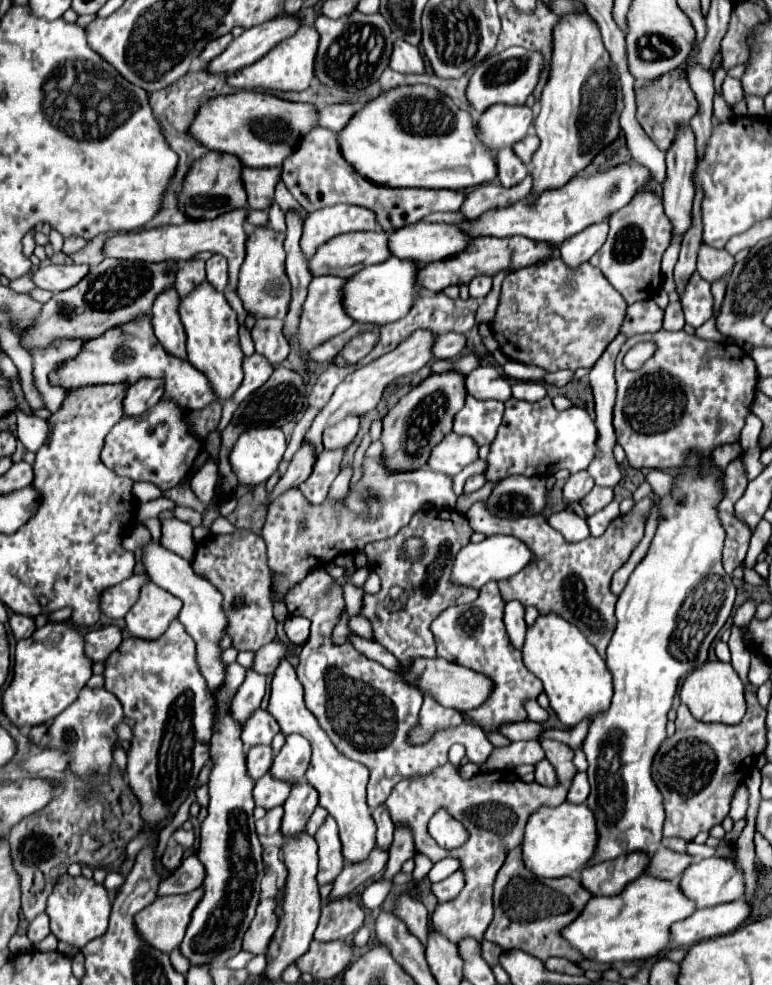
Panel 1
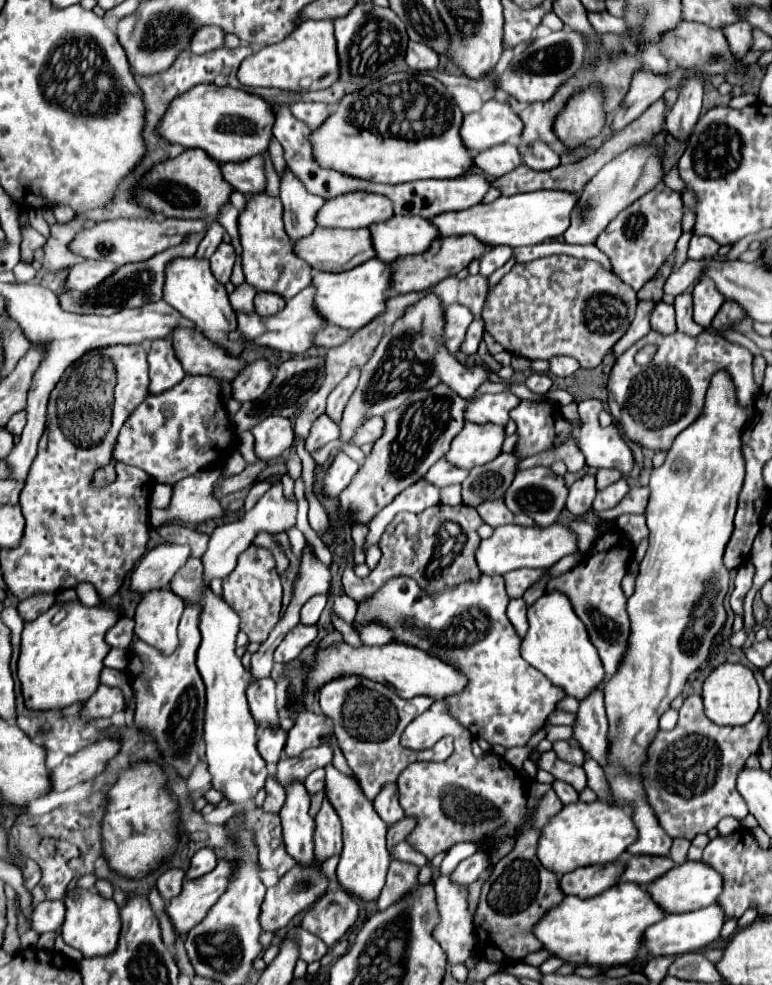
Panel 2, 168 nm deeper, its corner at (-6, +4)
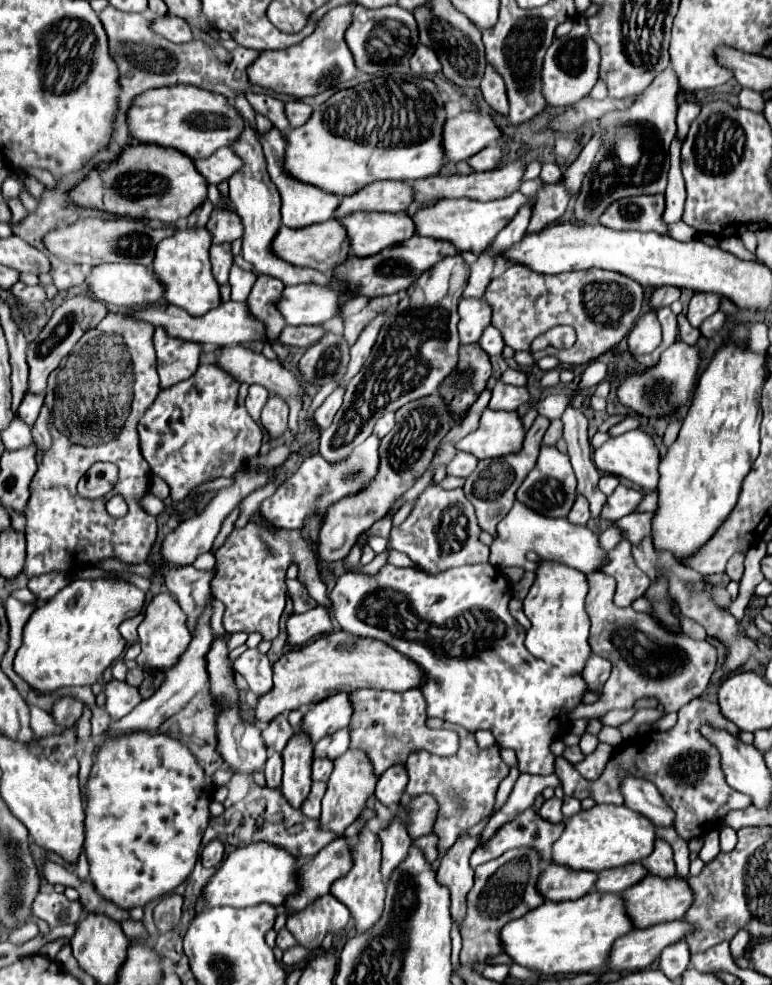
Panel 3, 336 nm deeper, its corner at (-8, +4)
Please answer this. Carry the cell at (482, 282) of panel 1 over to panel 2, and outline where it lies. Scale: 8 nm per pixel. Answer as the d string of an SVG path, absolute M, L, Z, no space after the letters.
M492 246L490 250L484 252L482 260L480 260L480 274L482 276L490 276L496 268L504 266L508 262L508 258L512 256L512 248L508 246Z

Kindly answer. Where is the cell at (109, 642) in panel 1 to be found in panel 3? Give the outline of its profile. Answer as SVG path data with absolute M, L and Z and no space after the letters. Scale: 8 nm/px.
M138 614L138 616L128 618L128 620L124 620L124 622L120 624L120 634L128 640L128 644L134 644L134 642L138 640L138 632L136 632L136 628L140 626L142 620L144 620L144 616Z

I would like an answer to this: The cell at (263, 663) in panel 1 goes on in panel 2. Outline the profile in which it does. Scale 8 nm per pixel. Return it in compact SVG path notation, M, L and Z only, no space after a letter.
M298 624L296 628L292 628L284 640L280 642L280 646L274 650L274 662L286 664L290 660L294 660L314 638L318 636L318 626L306 626L306 624Z

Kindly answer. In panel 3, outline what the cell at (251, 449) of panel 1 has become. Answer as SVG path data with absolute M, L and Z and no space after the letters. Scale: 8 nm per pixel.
M268 398L260 422L272 438L280 438L288 430L288 404L282 398Z

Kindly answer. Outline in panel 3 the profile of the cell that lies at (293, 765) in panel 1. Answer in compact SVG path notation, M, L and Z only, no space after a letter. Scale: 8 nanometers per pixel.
M342 692L314 704L304 714L298 732L308 734L312 742L318 742L346 728L348 722L350 722L350 702L348 702L348 692Z

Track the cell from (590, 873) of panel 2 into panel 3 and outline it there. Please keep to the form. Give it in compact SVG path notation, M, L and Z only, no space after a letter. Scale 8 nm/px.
M552 864L542 872L542 880L538 882L538 892L546 900L574 900L586 896L598 882L598 874L594 872L574 872L572 868Z

